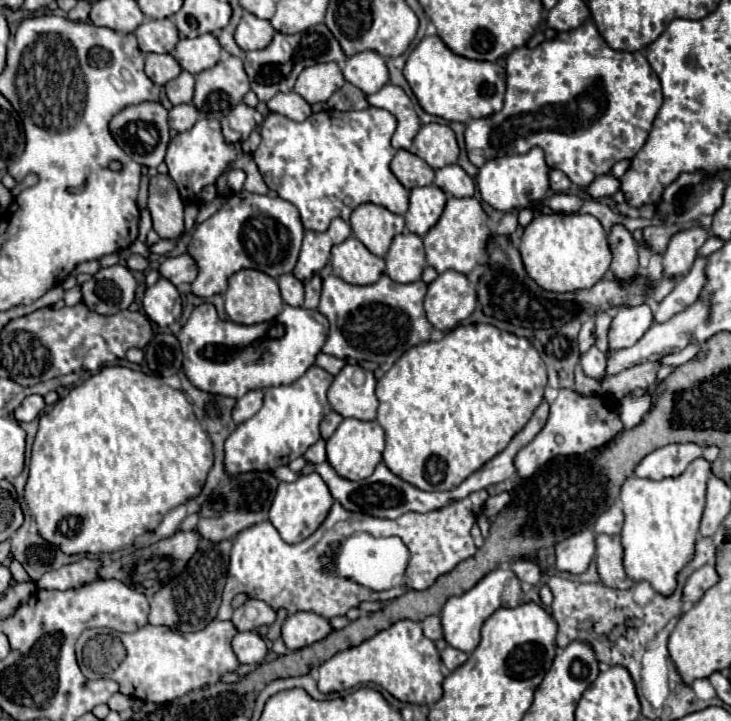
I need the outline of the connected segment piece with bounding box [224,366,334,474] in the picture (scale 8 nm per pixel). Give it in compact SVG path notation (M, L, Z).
M310 366L308 372L292 384L274 386L264 390L264 404L258 414L250 420L238 424L238 428L228 436L224 444L224 464L230 474L234 472L272 472L278 466L290 464L294 458L302 456L312 444L320 440L320 420L332 410L326 392L334 376L318 366Z

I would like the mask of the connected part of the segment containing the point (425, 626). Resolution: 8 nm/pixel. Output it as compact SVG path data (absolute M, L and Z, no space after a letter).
M428 616L420 624L422 624L422 630L424 630L426 638L430 638L430 640L442 638L442 626L440 626L440 618L438 616Z

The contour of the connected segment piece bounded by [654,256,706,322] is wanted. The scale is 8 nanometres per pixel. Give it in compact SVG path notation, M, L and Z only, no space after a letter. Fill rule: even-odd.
M698 256L692 270L680 278L674 286L674 290L658 304L656 312L654 312L654 320L656 322L666 322L670 320L674 314L682 312L684 308L688 308L690 304L694 304L694 300L698 300L704 284L706 284L706 258Z

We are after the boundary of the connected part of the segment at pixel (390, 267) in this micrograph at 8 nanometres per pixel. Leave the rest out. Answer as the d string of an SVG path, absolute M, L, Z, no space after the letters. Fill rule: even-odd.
M402 232L394 236L392 246L384 260L386 260L386 274L394 282L406 284L418 280L426 266L422 238L414 236L412 232Z

